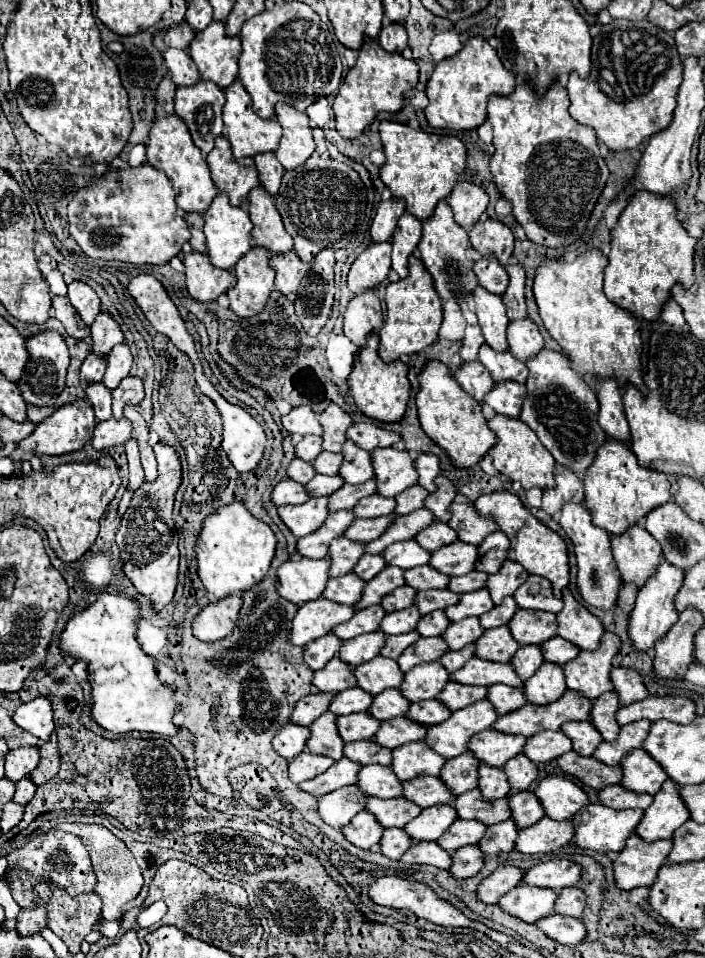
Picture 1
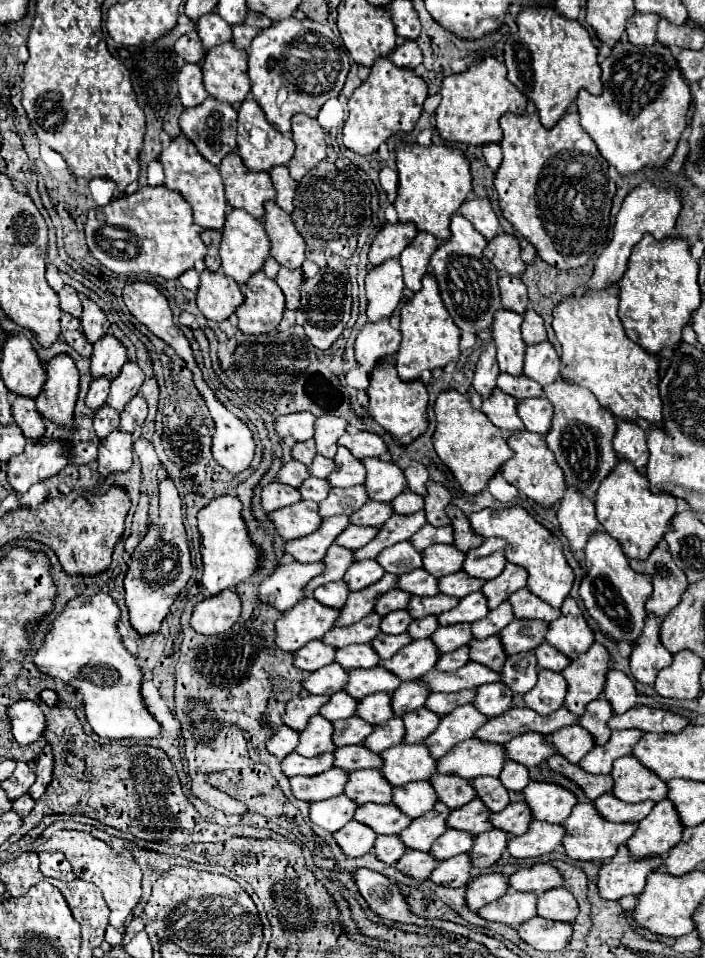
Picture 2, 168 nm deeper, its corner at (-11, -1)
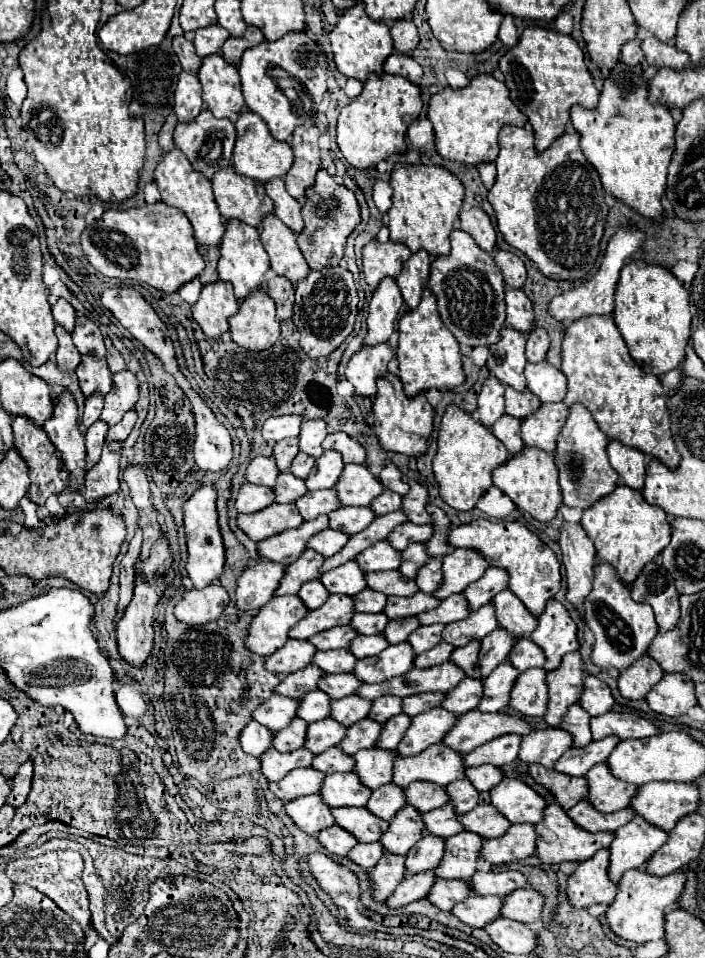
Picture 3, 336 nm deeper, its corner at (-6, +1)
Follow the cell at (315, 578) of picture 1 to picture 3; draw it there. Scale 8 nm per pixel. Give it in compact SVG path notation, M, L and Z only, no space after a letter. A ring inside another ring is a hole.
M265 559L245 569L237 579L235 607L239 611L259 611L273 597L283 573L285 565Z

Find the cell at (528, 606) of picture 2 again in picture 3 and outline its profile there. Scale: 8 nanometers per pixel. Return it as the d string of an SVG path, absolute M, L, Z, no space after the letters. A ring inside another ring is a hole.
M501 591L491 599L495 607L495 617L501 629L505 629L513 639L529 637L531 631L537 627L537 617L529 615L523 603L511 593Z

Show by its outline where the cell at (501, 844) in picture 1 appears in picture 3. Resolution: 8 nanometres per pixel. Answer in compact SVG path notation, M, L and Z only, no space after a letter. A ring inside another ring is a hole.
M461 831L459 835L445 839L445 853L439 867L435 867L435 877L467 881L477 871L475 863L479 859L481 845L483 839L469 831Z

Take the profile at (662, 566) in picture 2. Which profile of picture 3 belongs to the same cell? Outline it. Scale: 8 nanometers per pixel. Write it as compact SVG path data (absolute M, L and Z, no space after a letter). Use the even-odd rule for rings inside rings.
M651 561L645 565L637 581L631 585L631 599L651 605L661 631L675 629L679 619L679 593L675 581L661 563Z

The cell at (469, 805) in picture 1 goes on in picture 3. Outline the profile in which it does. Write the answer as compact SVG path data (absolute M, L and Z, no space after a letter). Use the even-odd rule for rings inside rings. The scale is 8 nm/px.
M445 803L443 807L437 807L429 813L423 813L423 827L427 833L441 837L441 839L447 839L447 837L463 831L463 825L457 821L457 813L453 811L453 807L449 803Z

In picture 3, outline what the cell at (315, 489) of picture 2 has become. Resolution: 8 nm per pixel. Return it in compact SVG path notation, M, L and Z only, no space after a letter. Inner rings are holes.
M279 473L273 491L275 491L275 503L293 503L295 499L307 493L307 487L303 479L297 479L291 473Z

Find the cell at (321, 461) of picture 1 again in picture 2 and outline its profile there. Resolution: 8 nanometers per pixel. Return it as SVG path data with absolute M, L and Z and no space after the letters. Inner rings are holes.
M316 455L316 457L314 457L314 463L312 463L308 469L310 469L310 473L312 473L314 477L326 479L328 473L332 473L334 467L336 467L336 463L334 463L332 459L328 459L328 457L324 457L324 455Z

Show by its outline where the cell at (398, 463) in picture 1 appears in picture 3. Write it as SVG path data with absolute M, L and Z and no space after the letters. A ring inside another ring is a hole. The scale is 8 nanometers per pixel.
M349 463L343 467L333 491L339 493L339 505L367 507L383 491L383 485L365 465Z

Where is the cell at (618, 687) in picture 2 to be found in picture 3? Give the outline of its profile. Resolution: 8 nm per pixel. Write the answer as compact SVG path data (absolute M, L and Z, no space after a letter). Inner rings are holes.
M587 677L585 681L583 681L583 693L581 693L581 697L579 697L579 703L583 705L583 709L591 715L591 717L595 717L595 715L603 715L603 713L607 713L607 711L611 711L611 707L613 707L613 697L611 697L611 691L609 691L609 687L603 683L603 681L599 681L597 677Z

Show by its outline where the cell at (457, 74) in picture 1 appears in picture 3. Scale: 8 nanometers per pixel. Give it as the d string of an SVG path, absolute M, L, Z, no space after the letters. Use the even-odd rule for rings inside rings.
M479 75L465 89L447 87L439 91L429 101L427 117L435 129L437 153L449 161L459 161L475 167L497 159L497 133L501 127L525 127L527 123L527 117L509 99L509 89L505 87L505 83L497 81L493 75Z

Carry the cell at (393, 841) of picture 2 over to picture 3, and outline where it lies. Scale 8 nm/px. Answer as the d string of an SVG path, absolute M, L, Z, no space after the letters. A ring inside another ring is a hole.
M357 843L347 853L347 859L353 861L353 863L357 863L357 865L361 865L363 869L371 869L381 859L381 855L383 855L381 843Z

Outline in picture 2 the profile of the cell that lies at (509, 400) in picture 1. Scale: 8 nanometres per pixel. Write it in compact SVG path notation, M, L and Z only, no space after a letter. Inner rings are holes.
M530 397L528 401L518 401L516 409L528 431L546 435L552 419L552 405L546 397Z

